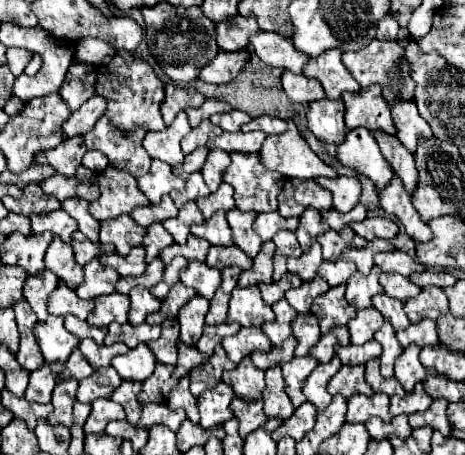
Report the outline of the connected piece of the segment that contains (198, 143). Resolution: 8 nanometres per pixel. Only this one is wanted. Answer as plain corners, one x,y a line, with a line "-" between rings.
203,121
199,127
191,129
191,133
189,133
189,135
185,135
185,137
183,137
183,141
181,141
183,153
185,153
185,155
189,155
193,149
197,149
197,147
205,147
207,137
209,137
209,133
211,133
211,131
213,131
213,125
211,125
209,121

